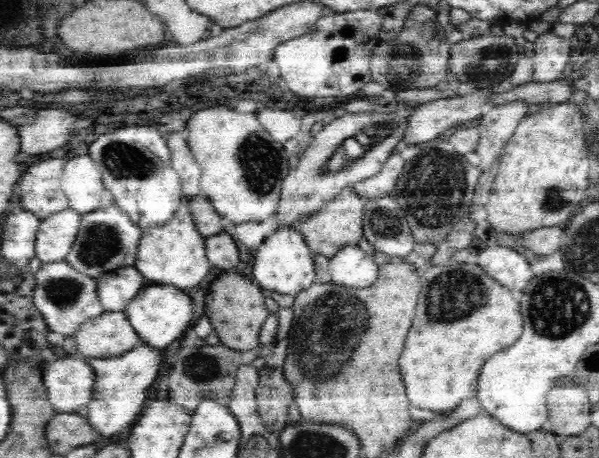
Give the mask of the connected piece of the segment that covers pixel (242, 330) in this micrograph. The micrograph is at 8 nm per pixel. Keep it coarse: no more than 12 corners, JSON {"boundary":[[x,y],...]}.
{"boundary":[[250,277],[215,278],[204,305],[221,345],[259,346],[270,314]]}

